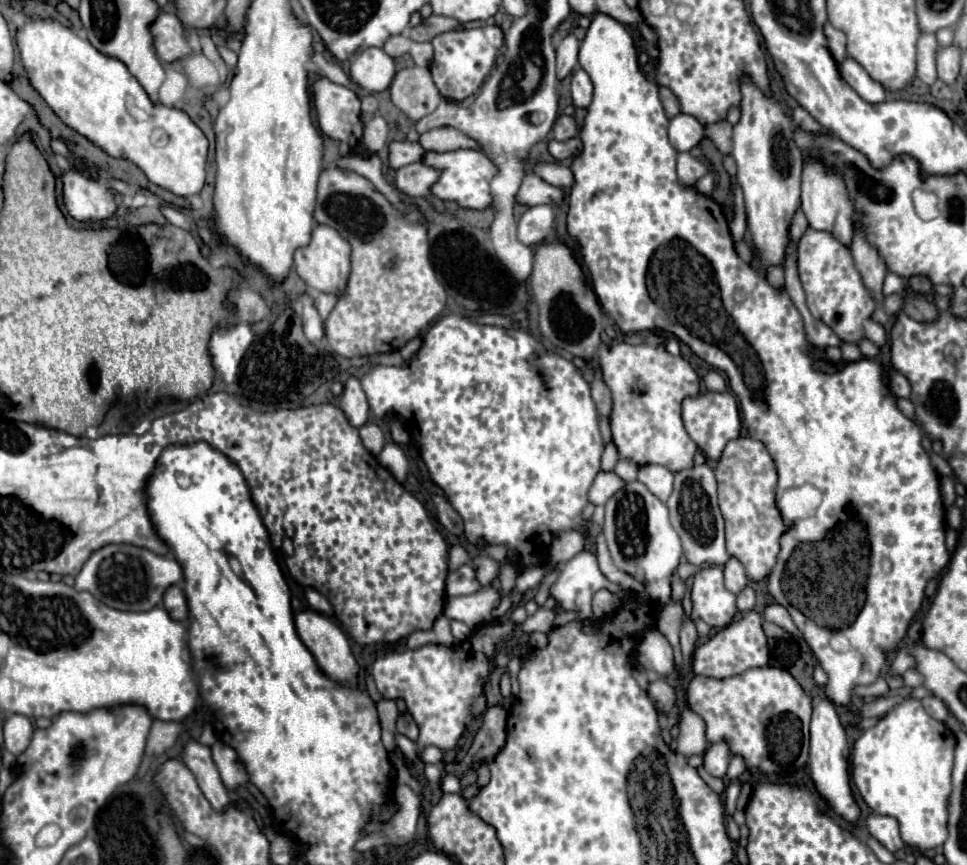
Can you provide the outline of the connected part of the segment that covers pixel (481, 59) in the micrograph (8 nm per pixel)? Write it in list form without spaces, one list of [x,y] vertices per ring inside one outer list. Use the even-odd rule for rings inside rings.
[[[486,25],[482,29],[450,31],[450,33],[442,33],[440,37],[434,37],[432,39],[434,59],[430,63],[430,71],[442,97],[460,103],[462,99],[472,95],[480,87],[482,79],[490,73],[502,43],[504,43],[502,29],[496,25]]]

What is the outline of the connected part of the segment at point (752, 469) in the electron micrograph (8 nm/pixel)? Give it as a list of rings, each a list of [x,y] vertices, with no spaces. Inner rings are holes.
[[[752,437],[730,441],[716,467],[718,505],[726,519],[726,547],[736,557],[752,581],[768,577],[780,551],[778,539],[786,531],[776,507],[776,467],[764,445]],[[768,529],[768,551],[764,551],[764,535]]]

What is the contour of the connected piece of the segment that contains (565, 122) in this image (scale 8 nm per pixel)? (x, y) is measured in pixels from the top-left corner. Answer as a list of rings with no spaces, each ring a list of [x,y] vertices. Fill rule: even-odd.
[[[560,115],[560,117],[556,119],[556,125],[552,127],[552,133],[554,133],[554,139],[556,139],[556,141],[568,141],[568,139],[572,139],[574,135],[578,135],[578,127],[576,127],[574,117],[570,117],[570,115]]]

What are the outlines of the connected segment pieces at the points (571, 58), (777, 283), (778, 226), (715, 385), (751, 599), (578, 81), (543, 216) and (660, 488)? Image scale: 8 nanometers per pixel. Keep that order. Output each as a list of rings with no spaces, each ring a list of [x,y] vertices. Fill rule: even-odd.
[[[568,33],[558,45],[556,45],[556,71],[558,79],[562,81],[578,63],[578,49],[580,43],[574,37],[574,33]]]
[[[770,266],[767,268],[766,278],[769,283],[776,288],[784,288],[784,271],[781,266]]]
[[[748,75],[740,77],[740,121],[734,125],[734,151],[732,157],[738,165],[738,183],[744,191],[748,229],[752,241],[760,251],[764,265],[780,265],[784,247],[788,243],[788,225],[794,211],[800,207],[800,173],[802,153],[792,141],[794,123],[784,107],[768,97]]]
[[[708,371],[704,377],[704,385],[708,391],[726,391],[726,381],[718,371]]]
[[[746,587],[746,589],[740,591],[738,597],[736,597],[736,609],[738,609],[740,613],[750,611],[750,609],[754,607],[754,603],[756,603],[756,595],[754,595],[754,589],[752,589],[752,587]]]
[[[580,67],[572,77],[572,101],[574,107],[582,107],[582,109],[586,109],[592,103],[592,81],[586,75],[586,71]]]
[[[554,205],[530,207],[518,221],[518,239],[528,247],[548,241],[554,233],[554,219],[556,219]]]
[[[644,465],[640,467],[638,481],[644,483],[660,501],[666,501],[672,493],[672,471],[664,469],[662,465]]]

